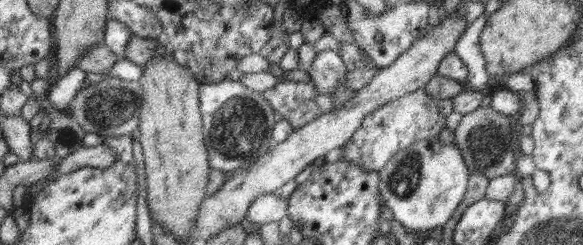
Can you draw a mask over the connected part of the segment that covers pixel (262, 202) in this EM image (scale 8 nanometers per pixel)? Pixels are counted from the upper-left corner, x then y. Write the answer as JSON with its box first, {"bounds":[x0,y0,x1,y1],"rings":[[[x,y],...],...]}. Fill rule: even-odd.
{"bounds":[244,192,288,226],"rings":[[[273,192],[257,196],[244,218],[260,226],[268,222],[279,223],[286,216],[288,216],[288,200]]]}

